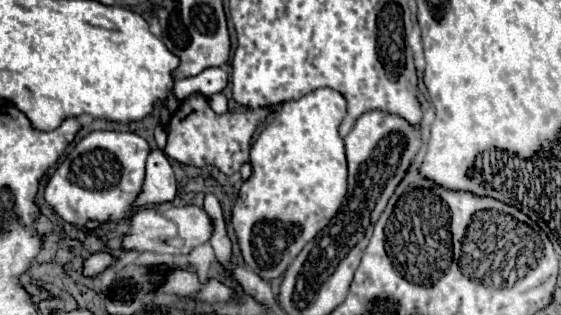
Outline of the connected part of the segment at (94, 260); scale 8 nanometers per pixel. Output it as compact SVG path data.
M96 252L96 254L90 254L84 264L82 264L82 274L88 276L88 278L94 278L98 274L102 274L106 268L110 268L112 264L116 262L116 258L108 252Z

